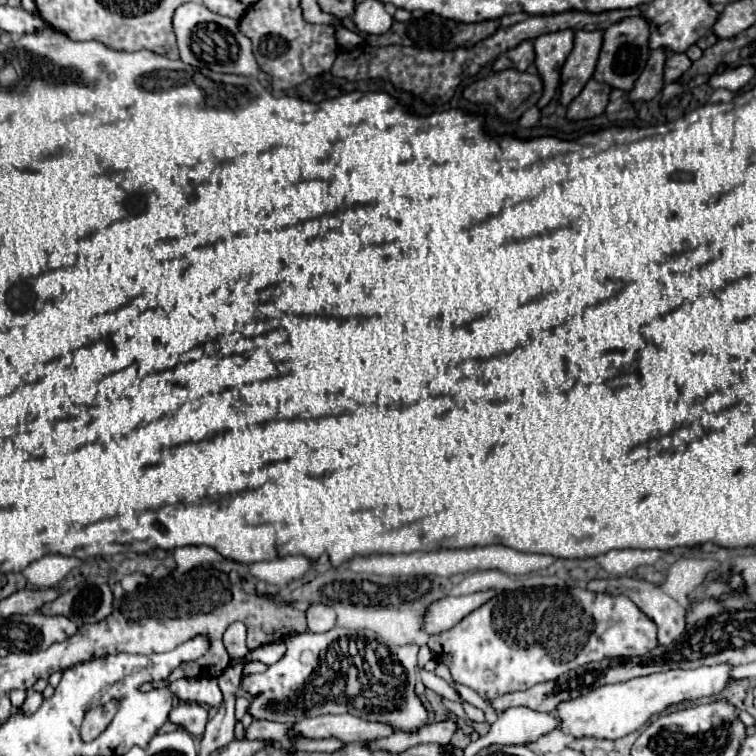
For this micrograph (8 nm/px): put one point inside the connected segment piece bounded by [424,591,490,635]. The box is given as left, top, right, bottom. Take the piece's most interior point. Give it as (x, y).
(444, 614)

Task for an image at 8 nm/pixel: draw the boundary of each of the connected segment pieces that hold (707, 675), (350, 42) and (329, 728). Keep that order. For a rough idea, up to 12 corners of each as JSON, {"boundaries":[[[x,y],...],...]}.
{"boundaries":[[[730,665],[670,669],[560,703],[560,731],[620,739],[716,695]],[[344,29],[336,31],[340,49],[364,43],[362,35]],[[318,715],[292,725],[288,737],[336,737],[344,743],[392,733],[354,715]]]}

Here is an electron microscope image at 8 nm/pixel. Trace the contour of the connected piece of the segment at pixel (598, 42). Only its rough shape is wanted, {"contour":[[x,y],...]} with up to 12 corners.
{"contour":[[576,31],[562,67],[562,105],[592,77],[604,31]]}

